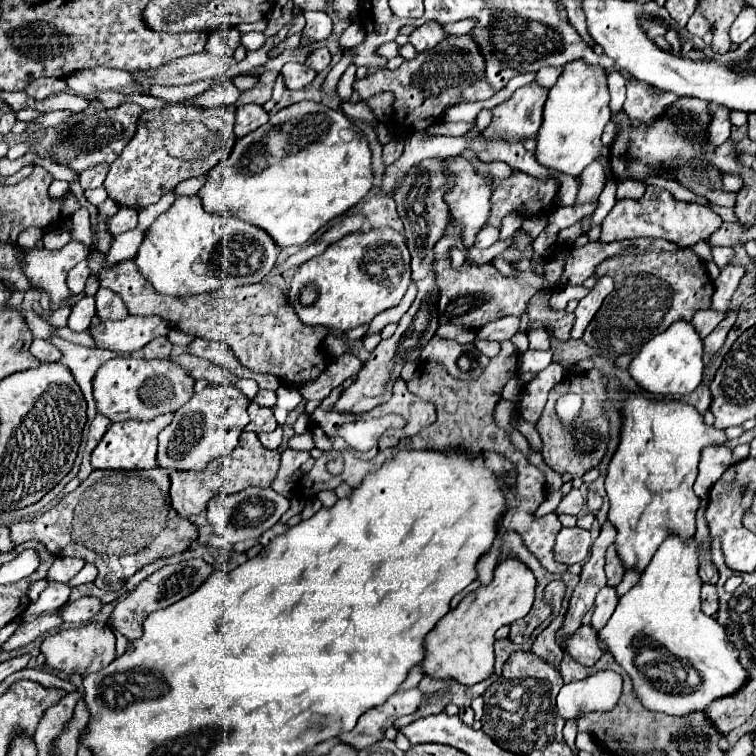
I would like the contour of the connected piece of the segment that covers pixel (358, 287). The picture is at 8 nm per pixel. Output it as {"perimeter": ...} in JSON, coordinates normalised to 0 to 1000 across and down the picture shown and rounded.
{"perimeter":[[[508,300],[508,303],[492,303],[492,306],[487,306],[487,308],[460,311],[458,316],[450,316],[447,321],[439,321],[426,337],[405,345],[405,348],[392,358],[392,364],[386,366],[384,403],[386,403],[389,411],[394,414],[397,425],[405,427],[405,430],[426,430],[426,433],[437,433],[437,435],[447,435],[447,438],[460,438],[463,433],[474,433],[474,430],[463,430],[463,427],[476,427],[476,430],[481,430],[481,427],[492,425],[500,414],[505,414],[505,411],[511,411],[511,409],[516,409],[516,406],[524,406],[524,403],[529,401],[532,390],[537,388],[540,374],[542,374],[542,335],[540,335],[540,327],[537,327],[537,316],[534,316],[529,308],[524,308],[521,303],[513,303],[513,300]]]}

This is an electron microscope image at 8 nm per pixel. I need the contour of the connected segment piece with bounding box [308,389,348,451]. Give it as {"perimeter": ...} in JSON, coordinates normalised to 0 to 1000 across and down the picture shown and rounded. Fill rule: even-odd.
{"perimeter":[[[442,515],[426,533],[423,538],[410,549],[410,573],[415,575],[415,586],[421,594],[455,594],[452,581],[447,578],[447,565],[460,557],[460,549],[455,546],[442,546],[439,536],[444,533],[450,522],[450,515]]]}

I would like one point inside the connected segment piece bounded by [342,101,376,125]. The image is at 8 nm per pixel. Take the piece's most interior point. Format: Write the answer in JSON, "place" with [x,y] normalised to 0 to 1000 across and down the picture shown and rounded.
{"place":[476,148]}

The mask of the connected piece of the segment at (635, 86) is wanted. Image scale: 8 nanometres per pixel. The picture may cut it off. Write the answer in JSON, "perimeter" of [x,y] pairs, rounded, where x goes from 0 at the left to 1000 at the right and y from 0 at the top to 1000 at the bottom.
{"perimeter":[[[833,104],[828,110],[828,120],[831,126],[825,147],[831,147],[839,163],[860,163],[862,157],[876,152],[876,147],[889,136],[889,131],[894,131],[892,123],[870,120],[868,115],[849,110],[844,104]]]}

